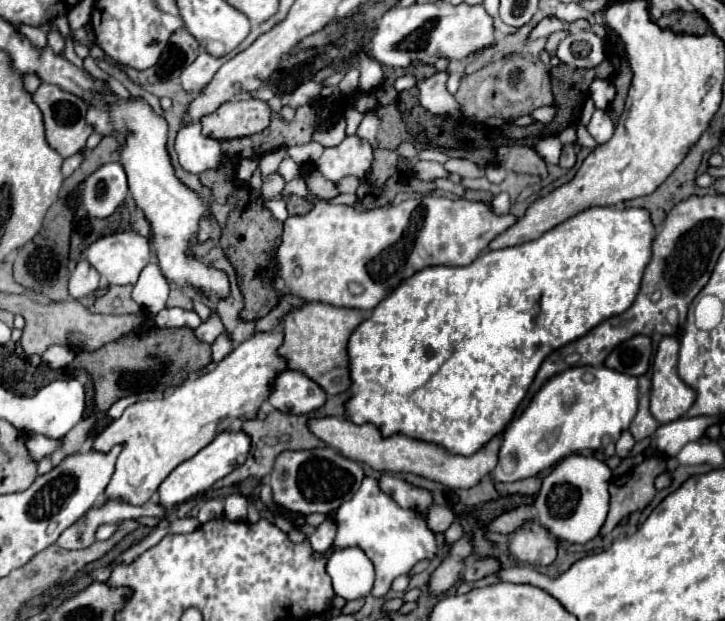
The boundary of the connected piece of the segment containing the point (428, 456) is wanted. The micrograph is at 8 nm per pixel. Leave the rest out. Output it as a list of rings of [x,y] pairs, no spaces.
[[[329,416],[329,418],[309,418],[307,422],[309,430],[323,440],[327,446],[331,444],[333,450],[337,450],[339,454],[343,454],[345,458],[351,458],[359,464],[367,464],[373,470],[379,472],[411,472],[411,474],[419,474],[425,476],[429,480],[435,480],[451,490],[461,490],[461,488],[471,488],[475,484],[479,484],[479,480],[489,474],[495,464],[497,464],[497,450],[501,444],[501,436],[495,436],[485,448],[481,448],[479,452],[475,452],[473,456],[453,456],[447,450],[443,450],[437,444],[429,444],[429,442],[419,442],[413,438],[407,438],[403,434],[395,434],[391,438],[383,438],[381,432],[373,426],[373,424],[353,424],[347,418],[339,418],[339,416]]]

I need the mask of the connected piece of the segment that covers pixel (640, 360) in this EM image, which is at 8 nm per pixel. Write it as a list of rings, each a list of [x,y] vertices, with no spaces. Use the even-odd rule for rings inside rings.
[[[635,336],[621,342],[605,360],[605,366],[631,376],[643,376],[651,360],[651,338]]]

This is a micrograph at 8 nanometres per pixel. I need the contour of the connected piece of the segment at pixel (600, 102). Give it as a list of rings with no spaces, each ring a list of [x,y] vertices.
[[[595,80],[595,82],[591,84],[591,98],[593,98],[593,102],[595,102],[595,108],[601,108],[601,110],[609,108],[611,100],[615,98],[615,88],[613,88],[613,84],[607,82],[607,80]]]

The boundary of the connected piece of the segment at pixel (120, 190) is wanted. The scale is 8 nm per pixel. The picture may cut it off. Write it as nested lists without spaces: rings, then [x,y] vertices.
[[[109,162],[85,180],[83,206],[93,218],[107,218],[125,200],[127,192],[127,174],[121,162]]]

